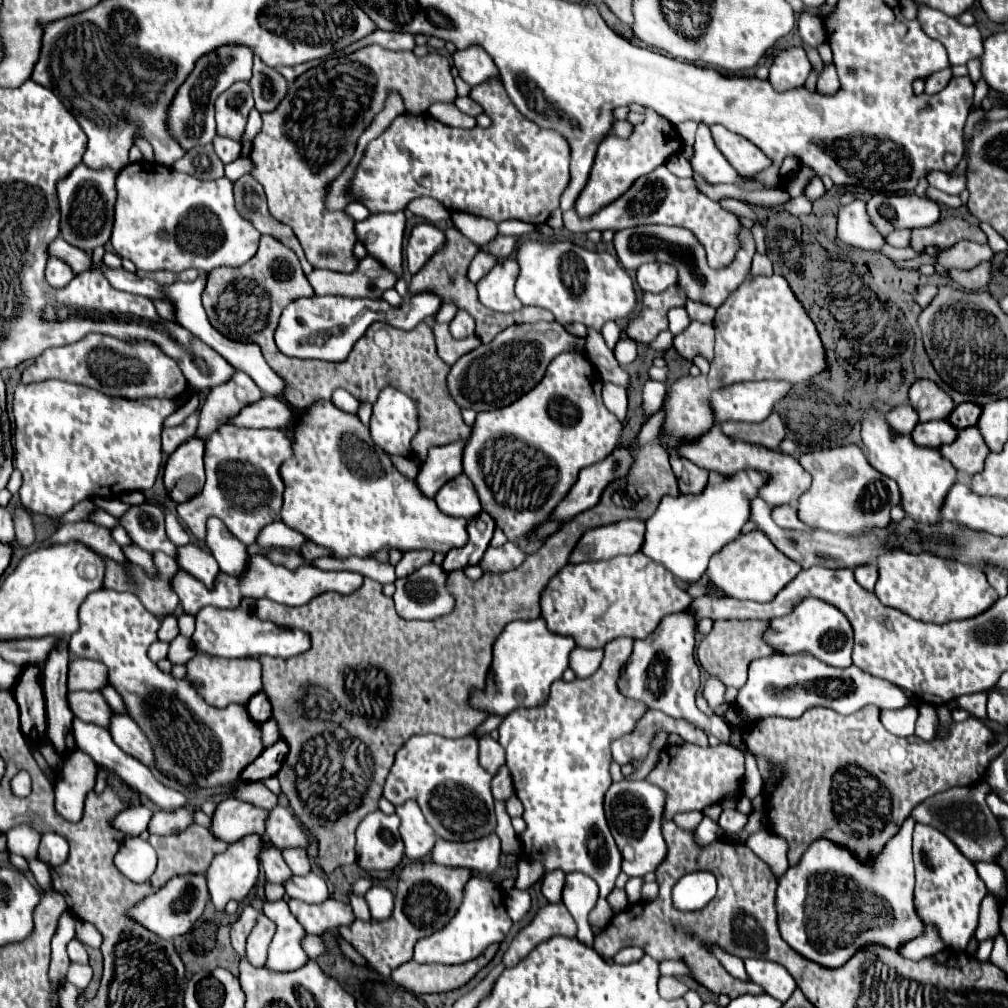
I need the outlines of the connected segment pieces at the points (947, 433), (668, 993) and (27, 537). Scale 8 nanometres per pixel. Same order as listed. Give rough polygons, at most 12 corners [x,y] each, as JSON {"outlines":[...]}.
{"outlines":[[[946,421],[918,423],[912,441],[940,449],[956,437]],[[660,977],[658,993],[664,999],[682,997],[688,985],[676,977]],[[14,509],[16,545],[34,543],[34,523],[28,509]]]}

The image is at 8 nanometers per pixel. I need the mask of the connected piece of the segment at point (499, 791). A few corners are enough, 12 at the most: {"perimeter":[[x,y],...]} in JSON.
{"perimeter":[[506,767],[492,779],[492,795],[506,801],[514,795],[510,771]]}

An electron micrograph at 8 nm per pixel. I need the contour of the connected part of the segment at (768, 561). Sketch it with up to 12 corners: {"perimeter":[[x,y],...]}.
{"perimeter":[[750,531],[710,559],[730,597],[772,601],[802,567]]}

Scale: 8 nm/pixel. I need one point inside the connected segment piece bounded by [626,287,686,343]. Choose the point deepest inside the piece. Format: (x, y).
(652, 321)

